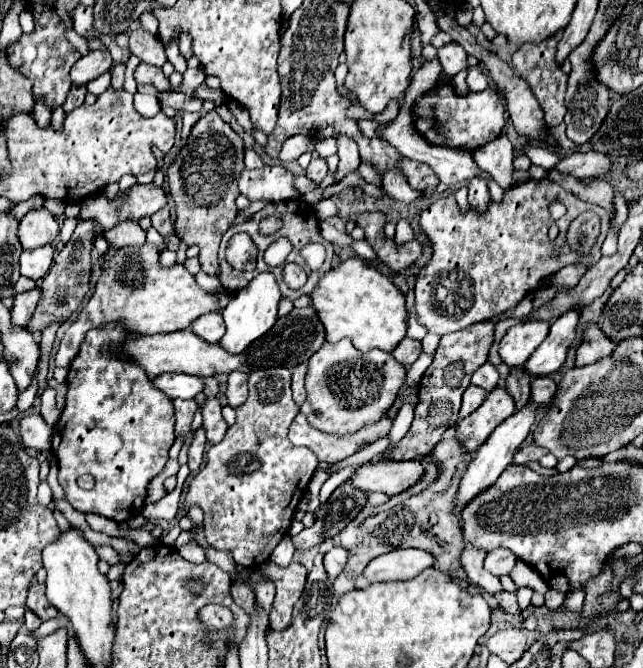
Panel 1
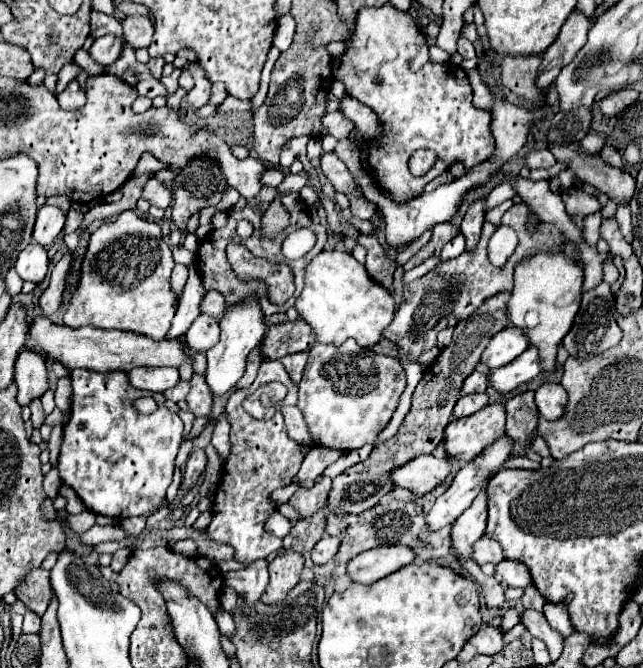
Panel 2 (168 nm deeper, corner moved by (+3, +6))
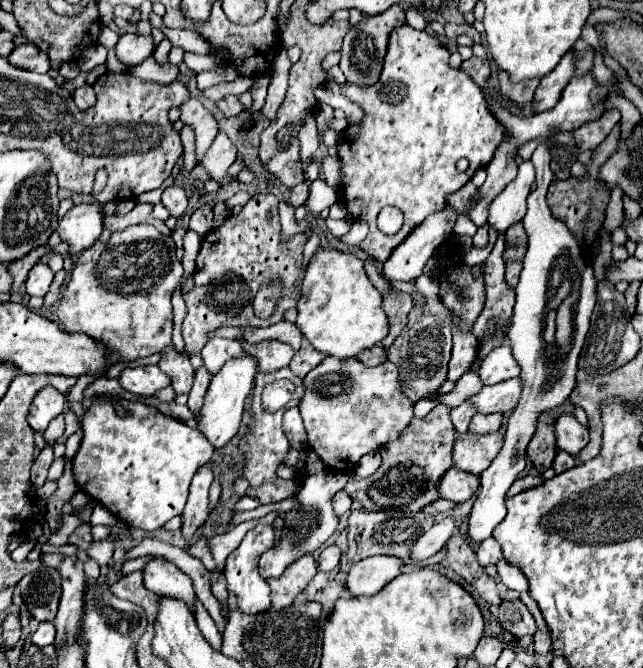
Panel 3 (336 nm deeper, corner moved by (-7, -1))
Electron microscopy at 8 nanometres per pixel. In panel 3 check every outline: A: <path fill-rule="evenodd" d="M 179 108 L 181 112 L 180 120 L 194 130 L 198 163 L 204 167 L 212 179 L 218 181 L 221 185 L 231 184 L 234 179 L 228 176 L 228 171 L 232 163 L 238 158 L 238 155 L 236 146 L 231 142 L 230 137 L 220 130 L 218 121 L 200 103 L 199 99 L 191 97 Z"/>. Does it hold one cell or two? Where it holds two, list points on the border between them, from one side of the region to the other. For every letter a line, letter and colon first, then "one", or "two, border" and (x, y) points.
A: two, border (221, 131), (214, 137), (199, 162)

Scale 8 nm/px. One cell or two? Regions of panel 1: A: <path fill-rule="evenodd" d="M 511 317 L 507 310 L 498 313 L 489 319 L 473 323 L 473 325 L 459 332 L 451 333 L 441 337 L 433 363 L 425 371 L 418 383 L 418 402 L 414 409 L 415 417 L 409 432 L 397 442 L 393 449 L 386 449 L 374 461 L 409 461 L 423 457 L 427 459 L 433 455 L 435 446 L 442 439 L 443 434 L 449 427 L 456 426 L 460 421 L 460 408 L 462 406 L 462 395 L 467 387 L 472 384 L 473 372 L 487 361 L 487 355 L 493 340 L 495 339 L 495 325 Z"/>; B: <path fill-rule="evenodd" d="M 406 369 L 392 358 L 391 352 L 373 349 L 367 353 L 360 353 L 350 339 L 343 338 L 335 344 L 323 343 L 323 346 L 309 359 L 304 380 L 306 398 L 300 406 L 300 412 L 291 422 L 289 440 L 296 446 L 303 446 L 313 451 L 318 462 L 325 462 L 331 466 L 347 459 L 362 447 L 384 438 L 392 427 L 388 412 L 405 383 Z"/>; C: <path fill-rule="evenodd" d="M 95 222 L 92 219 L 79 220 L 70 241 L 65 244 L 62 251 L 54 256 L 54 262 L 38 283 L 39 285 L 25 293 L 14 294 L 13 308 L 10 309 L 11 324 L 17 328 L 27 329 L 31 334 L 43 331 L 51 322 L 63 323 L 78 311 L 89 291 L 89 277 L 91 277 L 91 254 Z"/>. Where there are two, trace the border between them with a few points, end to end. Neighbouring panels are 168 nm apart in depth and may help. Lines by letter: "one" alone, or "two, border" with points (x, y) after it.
A: one
B: two, border (300, 411), (316, 429), (340, 437), (352, 434), (387, 414)
C: two, border (39, 285), (39, 298), (28, 325), (25, 327)

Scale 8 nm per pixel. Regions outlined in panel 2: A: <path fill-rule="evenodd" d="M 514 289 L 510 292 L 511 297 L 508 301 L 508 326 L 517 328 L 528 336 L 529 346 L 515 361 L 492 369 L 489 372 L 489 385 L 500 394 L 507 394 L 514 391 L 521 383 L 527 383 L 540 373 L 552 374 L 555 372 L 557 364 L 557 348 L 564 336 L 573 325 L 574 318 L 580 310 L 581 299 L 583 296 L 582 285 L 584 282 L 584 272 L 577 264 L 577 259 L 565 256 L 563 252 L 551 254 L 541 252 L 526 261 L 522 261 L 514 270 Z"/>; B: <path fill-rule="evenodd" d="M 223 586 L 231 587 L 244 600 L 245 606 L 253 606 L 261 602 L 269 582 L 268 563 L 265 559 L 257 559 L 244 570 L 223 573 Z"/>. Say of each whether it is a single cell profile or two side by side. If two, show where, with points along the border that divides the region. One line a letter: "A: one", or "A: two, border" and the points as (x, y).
A: two, border (529, 345), (531, 344), (538, 353), (540, 370), (542, 372)
B: one

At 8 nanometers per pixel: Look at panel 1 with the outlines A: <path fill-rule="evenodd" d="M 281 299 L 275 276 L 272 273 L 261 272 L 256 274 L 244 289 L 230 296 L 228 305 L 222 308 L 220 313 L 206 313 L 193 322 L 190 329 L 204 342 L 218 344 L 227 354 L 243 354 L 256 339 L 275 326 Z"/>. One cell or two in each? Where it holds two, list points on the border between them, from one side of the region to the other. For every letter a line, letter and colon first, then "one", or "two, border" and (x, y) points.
A: two, border (221, 311), (225, 329), (218, 340), (218, 344)

